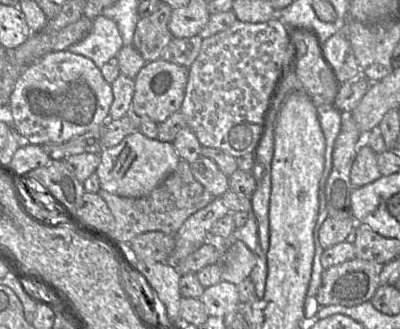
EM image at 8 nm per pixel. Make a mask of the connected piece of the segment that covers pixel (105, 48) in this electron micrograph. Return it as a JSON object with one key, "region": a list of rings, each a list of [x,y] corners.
{"region":[[[103,16],[93,21],[91,32],[82,41],[68,47],[68,51],[91,59],[101,70],[124,46],[117,24]]]}

